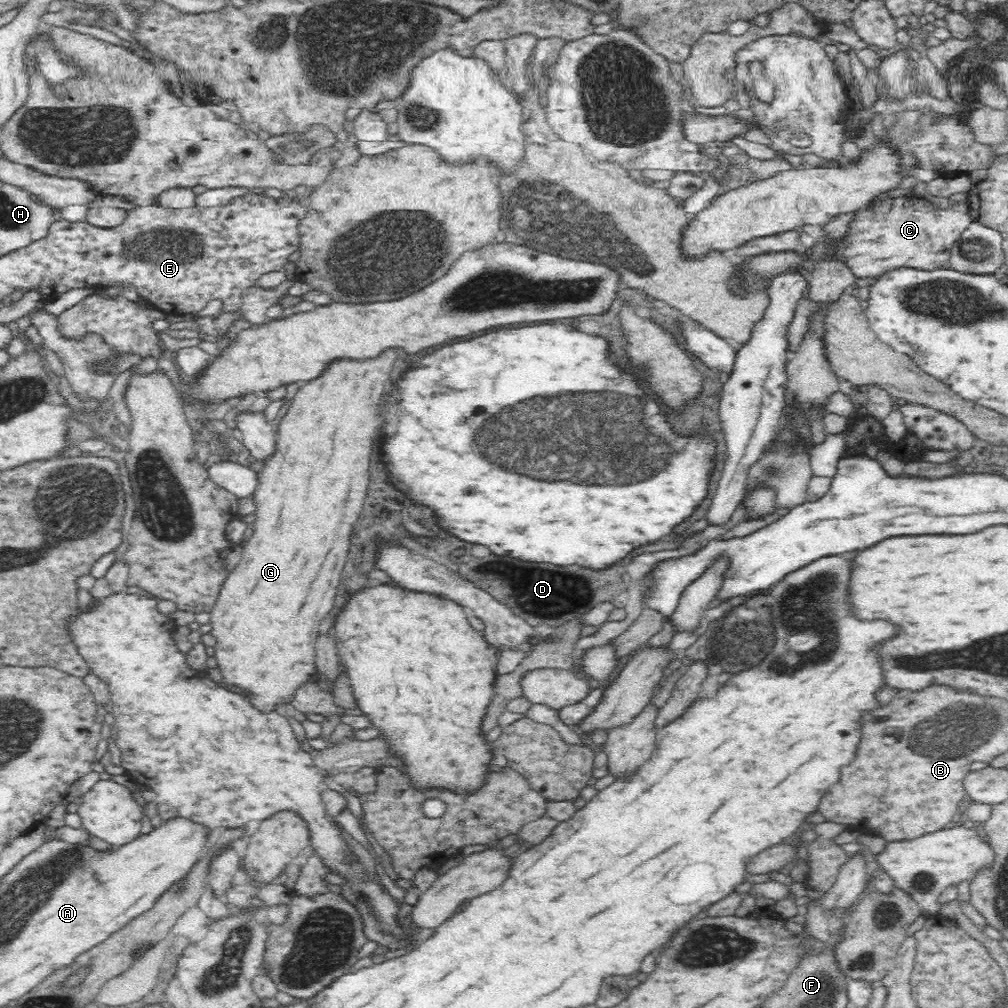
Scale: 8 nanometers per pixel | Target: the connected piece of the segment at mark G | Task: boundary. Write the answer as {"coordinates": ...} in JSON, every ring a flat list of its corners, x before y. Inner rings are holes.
{"coordinates":[[386,348,386,350,382,350,382,352,380,352,380,354,378,354,378,356,372,356,372,358,362,358,362,359,360,359,360,360,354,360,354,359,353,359,353,358,336,358,336,360,330,360,330,362,328,362,328,364,326,364,326,368,324,368,324,370,322,370,322,372,320,372,320,376,316,376,316,378,314,378,314,380,310,380,310,381,306,381,306,382,301,382,301,384,300,384,300,388,298,388,298,392,296,392,296,394,294,394,294,397,292,397,292,399,290,399,290,400,289,400,289,401,288,401,288,402,287,402,287,403,286,403,286,405,285,405,285,407,284,407,284,408,283,408,283,410,282,410,282,412,281,412,281,414,280,414,280,415,279,415,279,416,278,416,278,418,277,418,277,419,276,419,276,421,275,421,275,422,274,422,274,426,275,426,275,433,276,433,276,440,274,440,274,452,272,452,272,454,270,454,270,456,266,456,266,459,264,459,264,460,263,460,263,466,262,466,262,467,261,467,261,468,260,468,260,470,258,470,258,472,257,472,257,475,256,475,256,482,257,482,257,484,256,484,256,490,254,490,254,492,253,492,253,495,254,495,254,502,256,502,256,510,255,510,255,511,254,511,254,512,252,512,252,513,254,513,254,516,256,516,256,520,254,520,254,524,252,524,252,526,250,526,250,527,252,527,252,531,253,531,253,530,254,530,254,532,252,532,252,536,250,536,250,538,248,538,248,540,246,540,246,545,245,545,245,546,244,546,244,547,242,547,242,554,241,554,241,557,240,557,240,560,239,560,239,562,238,562,238,563,237,563,237,565,236,565,236,566,235,566,235,567,234,567,234,568,233,568,233,569,232,569,232,570,231,570,231,571,229,571,229,572,227,572,227,573,226,573,226,577,225,577,225,581,224,581,224,584,223,584,223,585,221,585,221,589,220,589,220,592,219,592,219,593,218,593,218,596,217,596,217,600,216,600,216,601,215,601,215,602,214,602,214,604,213,604,213,607,212,607,212,608,211,608,211,609,210,609,210,610,209,610,209,611,208,611,208,613,209,613,209,614,210,614,210,620,209,620,209,624,210,624,210,625,211,625,211,627,212,627,212,629,211,629,211,634,212,634,212,636,214,636,214,637,215,637,215,640,216,640,216,644,215,644,215,645,214,645,214,646,213,646,213,647,214,647,214,650,215,650,215,655,214,655,214,656,215,656,215,658,216,658,216,662,217,662,217,664,218,664,218,666,217,666,217,668,218,668,218,669,219,669,219,670,220,670,220,671,221,671,221,674,222,674,222,676,223,676,223,678,224,678,224,679,225,679,225,681,226,681,226,682,227,682,227,683,228,683,228,684,232,684,232,685,234,685,234,686,237,686,237,687,239,687,239,688,240,688,240,689,242,689,242,690,246,690,246,693,249,693,249,694,251,694,251,695,246,695,246,694,244,694,244,696,248,696,248,697,247,697,247,699,248,699,248,700,250,700,250,701,251,701,251,702,252,702,252,704,254,704,254,705,255,705,255,707,256,707,256,708,258,708,258,709,260,709,260,710,261,710,261,711,262,711,262,712,268,712,268,710,275,710,275,708,276,708,276,706,277,706,277,704,281,704,281,703,285,703,285,704,287,704,287,705,288,705,288,707,289,707,289,705,290,705,290,702,289,702,289,701,290,701,290,698,292,698,292,694,294,694,294,690,296,690,296,688,298,688,298,686,300,686,300,684,304,684,304,683,306,683,306,682,309,682,309,681,310,681,310,680,311,680,311,679,314,679,314,675,315,675,315,671,316,671,316,667,315,667,315,659,316,659,316,652,315,652,315,650,316,650,316,647,315,647,315,642,316,642,316,641,317,641,317,638,318,638,318,637,319,637,319,636,318,636,318,624,320,624,320,622,322,622,322,620,324,620,324,616,326,616,326,614,329,614,329,612,330,612,330,611,331,611,331,608,332,608,332,605,333,605,333,604,334,604,334,603,335,603,335,602,336,602,336,601,337,601,337,600,338,600,338,599,340,599,340,598,342,598,342,597,343,597,343,595,344,595,344,592,343,592,343,589,342,589,342,586,341,586,341,584,340,584,340,576,341,576,341,575,340,575,340,574,341,574,341,572,342,572,342,569,343,569,343,568,344,568,344,566,345,566,345,564,346,564,346,558,347,558,347,554,348,554,348,551,349,551,349,546,350,546,350,538,351,538,351,535,352,535,352,532,353,532,353,530,354,530,354,526,355,526,355,522,356,522,356,520,358,520,358,514,360,514,360,511,361,511,361,510,362,510,362,504,364,504,364,496,366,496,366,490,368,490,368,466,370,466,370,454,372,454,372,448,374,448,374,436,376,436,376,428,378,428,378,410,376,410,376,404,378,404,378,400,380,400,380,394,382,394,382,390,384,390,384,388,382,388,382,386,384,386,384,384,386,384,386,382,388,382,388,376,390,376,390,370,392,370,392,368,394,368,394,354,396,354,396,352,394,352,394,348]]}

